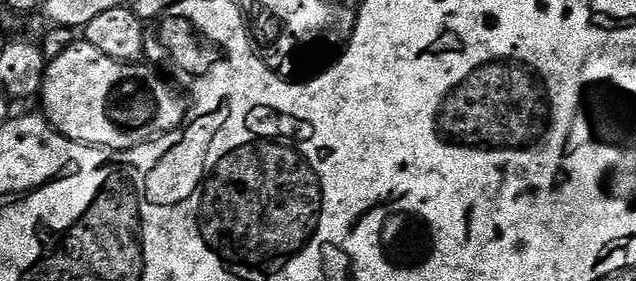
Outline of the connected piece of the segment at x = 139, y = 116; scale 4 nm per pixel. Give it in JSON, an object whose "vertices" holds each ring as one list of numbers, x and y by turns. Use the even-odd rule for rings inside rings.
{"vertices":[[85,39,75,40,62,55,48,61,40,102,41,112,50,127,62,133,69,141,78,141,81,145,97,145,99,149,131,149,153,141,155,137,163,137,173,129,181,129,186,117,187,102,177,97,156,74,153,68,145,69,142,63,117,61,104,51,96,51,92,43]]}

